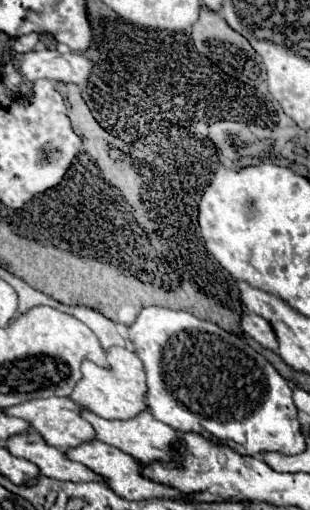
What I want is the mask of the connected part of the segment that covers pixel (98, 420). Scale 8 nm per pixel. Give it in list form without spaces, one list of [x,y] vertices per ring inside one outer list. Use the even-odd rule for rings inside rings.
[[[84,411],[82,417],[94,427],[98,441],[114,445],[114,447],[122,449],[124,453],[136,457],[138,461],[146,463],[146,465],[156,463],[156,461],[170,463],[186,451],[186,443],[182,443],[182,435],[178,431],[174,431],[170,425],[156,421],[150,415],[150,411],[144,411],[144,413],[136,415],[134,419],[126,419],[126,421],[108,421],[108,419],[102,419],[102,417],[94,415],[92,411]]]

